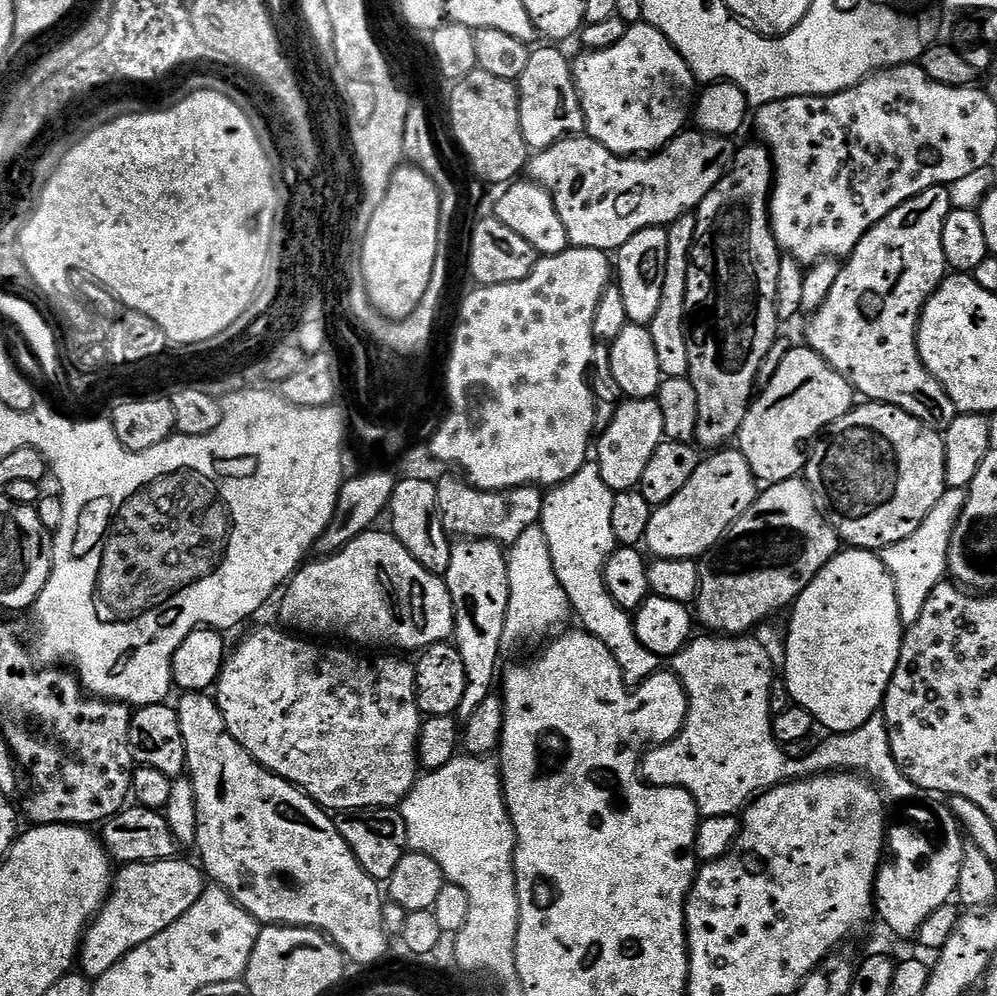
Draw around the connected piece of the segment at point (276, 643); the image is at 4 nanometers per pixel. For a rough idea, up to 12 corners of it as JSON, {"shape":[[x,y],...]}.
{"shape":[[283,627],[231,649],[228,732],[333,813],[418,779],[416,669]]}

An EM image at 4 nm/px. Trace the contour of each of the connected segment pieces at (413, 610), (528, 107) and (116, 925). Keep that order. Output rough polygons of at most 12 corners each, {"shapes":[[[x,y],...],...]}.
{"shapes":[[[369,530],[288,581],[279,623],[405,648],[455,633],[443,579]],[[533,47],[518,122],[533,153],[585,131],[572,60]],[[180,859],[126,864],[89,923],[78,968],[95,978],[198,902]]]}

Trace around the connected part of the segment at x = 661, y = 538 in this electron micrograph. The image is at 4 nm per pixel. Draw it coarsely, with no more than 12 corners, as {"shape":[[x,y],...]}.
{"shape":[[738,450],[701,459],[653,507],[643,547],[696,560],[750,510],[758,481]]}

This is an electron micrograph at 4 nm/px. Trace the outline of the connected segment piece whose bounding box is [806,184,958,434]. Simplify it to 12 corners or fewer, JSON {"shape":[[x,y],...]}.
{"shape":[[942,184],[843,261],[807,347],[865,401],[958,413],[912,337],[949,271]]}

